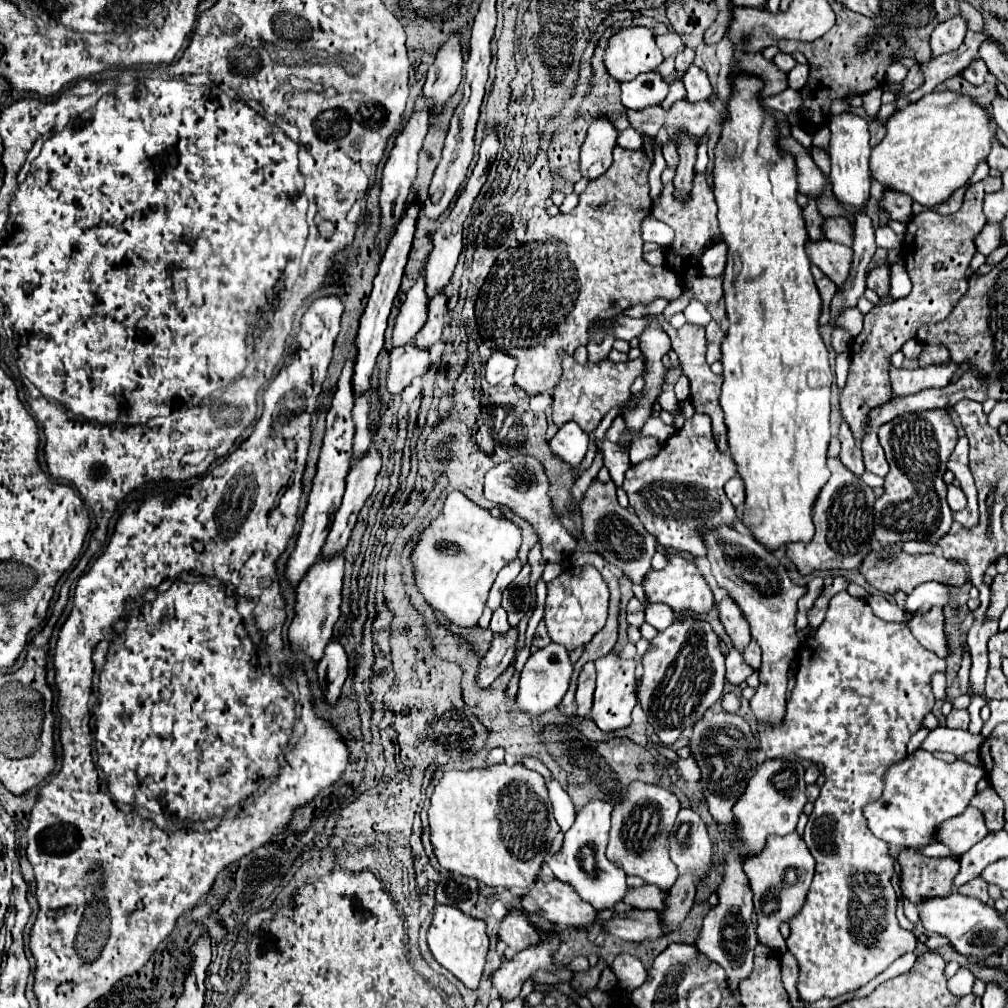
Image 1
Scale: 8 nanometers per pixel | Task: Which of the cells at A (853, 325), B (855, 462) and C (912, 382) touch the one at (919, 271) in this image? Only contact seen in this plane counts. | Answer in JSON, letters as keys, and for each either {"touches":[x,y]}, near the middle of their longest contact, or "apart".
{"A":{"touches":[862,329]},"B":{"touches":[851,431]},"C":{"touches":[889,378]}}

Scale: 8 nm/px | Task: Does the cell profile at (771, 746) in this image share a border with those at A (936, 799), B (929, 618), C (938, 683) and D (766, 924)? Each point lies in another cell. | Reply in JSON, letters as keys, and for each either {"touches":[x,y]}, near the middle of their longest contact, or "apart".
{"A":{"touches":[877,799]},"B":{"touches":[921,643]},"C":{"touches":[931,686]},"D":{"touches":[811,880]}}

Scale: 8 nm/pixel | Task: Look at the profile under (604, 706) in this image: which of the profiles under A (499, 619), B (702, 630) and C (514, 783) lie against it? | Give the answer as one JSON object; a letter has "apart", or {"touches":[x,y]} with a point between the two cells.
{"A":"apart","B":{"touches":[636,693]},"C":"apart"}

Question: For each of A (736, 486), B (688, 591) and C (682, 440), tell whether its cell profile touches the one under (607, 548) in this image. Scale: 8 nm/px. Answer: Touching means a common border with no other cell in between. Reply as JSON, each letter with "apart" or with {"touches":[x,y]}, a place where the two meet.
{"A":"apart","B":{"touches":[645,576]},"C":{"touches":[645,528]}}

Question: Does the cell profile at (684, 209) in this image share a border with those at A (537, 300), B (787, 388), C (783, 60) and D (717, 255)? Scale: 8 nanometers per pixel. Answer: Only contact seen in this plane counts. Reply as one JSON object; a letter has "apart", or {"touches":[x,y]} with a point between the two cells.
{"A":{"touches":[679,281]},"B":{"touches":[717,216]},"C":"apart","D":{"touches":[701,264]}}

